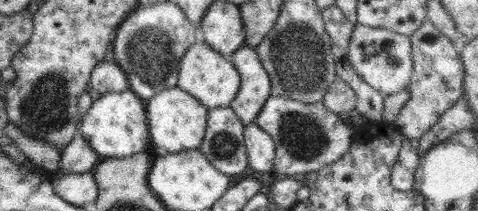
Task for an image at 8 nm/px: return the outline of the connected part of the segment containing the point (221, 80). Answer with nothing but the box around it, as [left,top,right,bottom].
[177,42,240,109]

